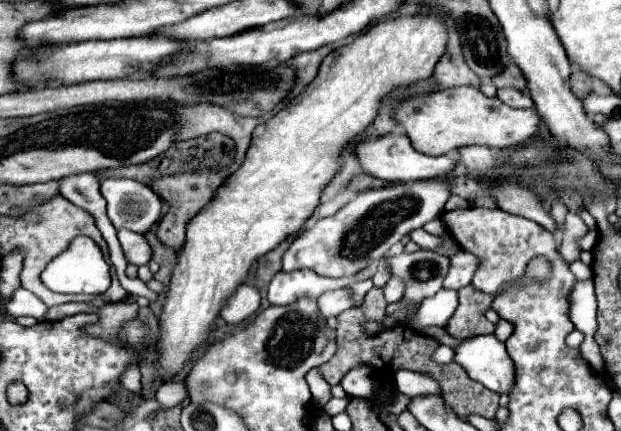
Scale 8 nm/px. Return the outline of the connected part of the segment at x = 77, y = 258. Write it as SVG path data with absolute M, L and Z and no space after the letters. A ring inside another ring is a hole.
M76 236L70 246L58 254L42 272L43 284L60 294L104 294L110 286L110 266L106 264L100 246L88 236ZM60 278L60 286L55 286L53 279Z

